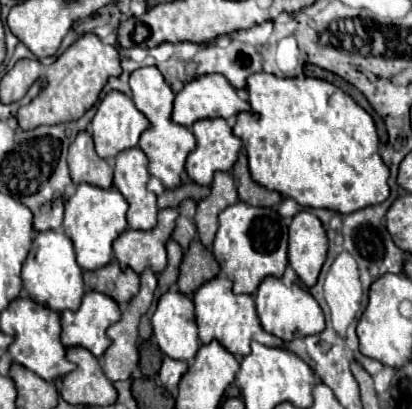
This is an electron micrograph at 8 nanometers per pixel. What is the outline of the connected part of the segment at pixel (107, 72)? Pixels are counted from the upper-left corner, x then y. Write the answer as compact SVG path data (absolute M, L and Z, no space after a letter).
M93 33L81 35L55 63L45 67L45 87L41 93L31 103L19 107L17 121L21 129L29 131L39 125L57 125L79 119L99 99L109 77L119 77L121 73L121 55L115 47L103 43Z

